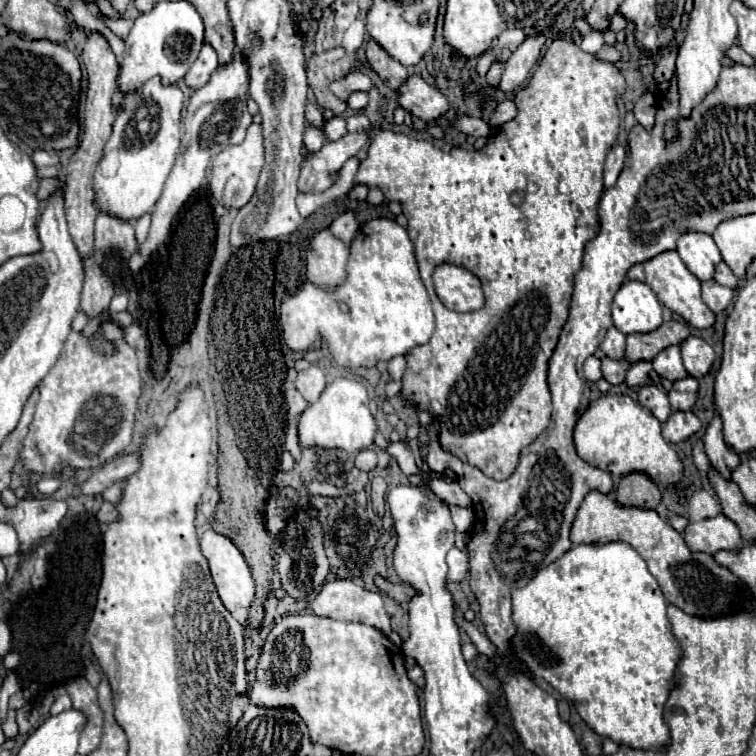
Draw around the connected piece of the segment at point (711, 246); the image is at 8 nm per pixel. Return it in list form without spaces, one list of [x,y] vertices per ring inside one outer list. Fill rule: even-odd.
[[[684,233],[678,239],[676,251],[700,281],[712,279],[716,265],[722,261],[714,239],[706,233]]]

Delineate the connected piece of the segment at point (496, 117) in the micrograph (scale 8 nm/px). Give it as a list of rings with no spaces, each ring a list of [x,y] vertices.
[[[504,99],[504,101],[500,101],[500,103],[496,105],[496,109],[490,113],[488,123],[498,127],[498,125],[502,125],[502,123],[506,123],[506,121],[514,119],[514,117],[516,117],[516,105],[514,105],[514,101]]]

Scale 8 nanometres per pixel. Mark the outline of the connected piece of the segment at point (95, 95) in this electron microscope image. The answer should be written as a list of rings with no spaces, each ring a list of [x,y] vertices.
[[[90,33],[82,51],[82,61],[88,71],[88,97],[86,97],[86,125],[82,131],[80,147],[72,155],[66,175],[66,187],[64,187],[64,213],[68,219],[70,235],[80,251],[82,257],[92,253],[94,249],[94,219],[98,215],[96,203],[94,203],[94,187],[92,187],[92,175],[94,169],[102,157],[104,143],[108,141],[114,125],[114,111],[112,111],[112,93],[118,77],[118,63],[116,57],[102,33]]]

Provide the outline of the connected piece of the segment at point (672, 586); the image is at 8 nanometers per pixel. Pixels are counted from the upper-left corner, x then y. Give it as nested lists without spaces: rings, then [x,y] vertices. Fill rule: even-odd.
[[[592,491],[584,497],[576,519],[570,529],[570,541],[580,543],[608,543],[626,541],[630,543],[646,561],[650,573],[658,579],[658,585],[668,603],[680,607],[682,611],[706,619],[722,617],[734,613],[742,605],[740,589],[742,581],[732,575],[730,569],[722,567],[708,553],[694,553],[686,547],[684,537],[674,531],[654,509],[626,507],[620,505],[614,495]]]

